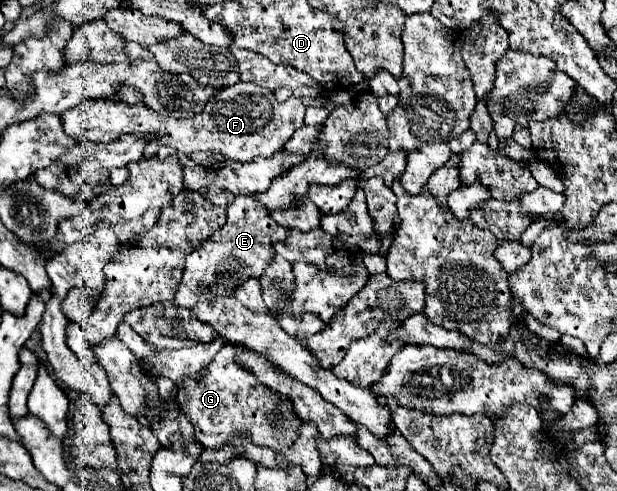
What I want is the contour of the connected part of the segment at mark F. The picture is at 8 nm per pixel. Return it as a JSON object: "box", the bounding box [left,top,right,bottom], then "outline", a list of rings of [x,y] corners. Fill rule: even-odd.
{"box":[62,82,304,162],"outline":[[[236,82],[216,92],[216,96],[212,96],[204,110],[192,120],[178,120],[173,116],[162,116],[142,104],[132,106],[104,98],[84,100],[76,108],[68,108],[62,114],[62,120],[64,130],[76,142],[112,142],[122,134],[158,134],[160,144],[168,144],[182,154],[204,150],[222,154],[224,158],[238,162],[248,162],[254,158],[270,158],[274,152],[280,152],[294,130],[304,124],[304,112],[304,104],[294,96],[286,102],[278,102],[274,94],[262,86],[256,86],[252,82]]]}

